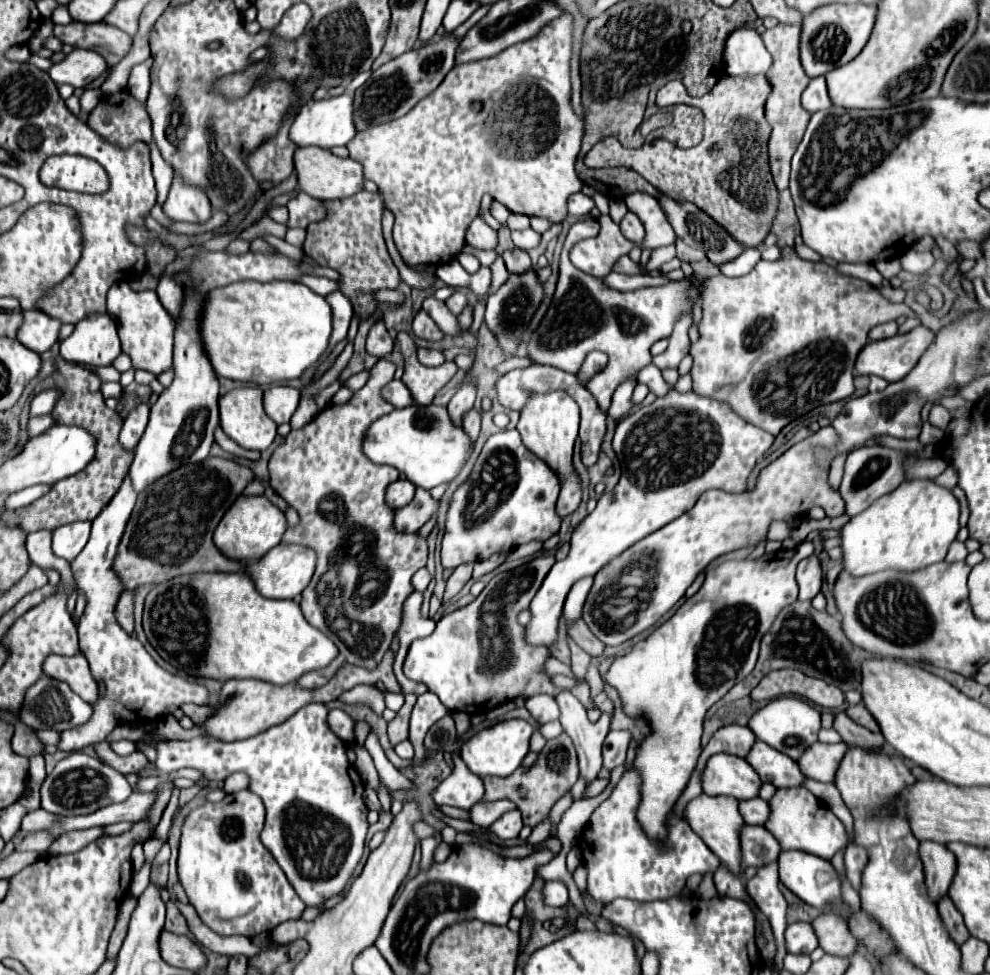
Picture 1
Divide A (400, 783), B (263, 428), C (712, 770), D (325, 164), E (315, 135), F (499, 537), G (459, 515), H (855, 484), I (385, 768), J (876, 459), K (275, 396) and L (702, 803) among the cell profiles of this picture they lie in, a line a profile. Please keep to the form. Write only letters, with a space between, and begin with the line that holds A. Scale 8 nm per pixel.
A I
B
C
D
E
F G
H J
K
L

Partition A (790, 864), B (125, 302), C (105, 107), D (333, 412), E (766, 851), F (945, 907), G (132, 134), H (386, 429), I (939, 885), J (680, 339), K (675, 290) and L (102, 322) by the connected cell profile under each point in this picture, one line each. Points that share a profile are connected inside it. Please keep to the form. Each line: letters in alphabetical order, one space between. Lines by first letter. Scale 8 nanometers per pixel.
A
B
C G
D
E
F
H
I
J
K
L

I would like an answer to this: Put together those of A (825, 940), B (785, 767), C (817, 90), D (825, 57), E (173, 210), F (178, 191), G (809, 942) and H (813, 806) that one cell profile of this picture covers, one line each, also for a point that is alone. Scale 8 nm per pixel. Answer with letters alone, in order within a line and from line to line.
A
B
C
D
E F
G
H

